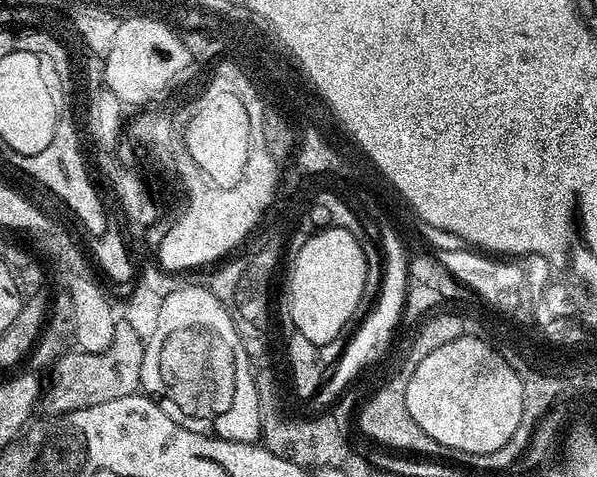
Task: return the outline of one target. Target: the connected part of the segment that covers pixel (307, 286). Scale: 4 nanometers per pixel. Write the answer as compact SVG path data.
M326 227L312 233L305 245L294 252L295 264L291 267L291 327L318 346L333 341L340 335L345 321L353 316L357 303L361 301L365 287L366 250L364 244L343 228Z

